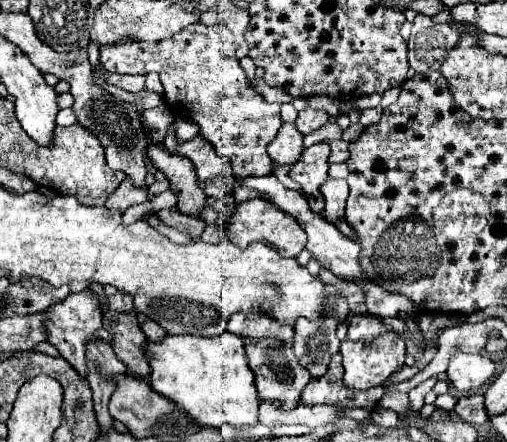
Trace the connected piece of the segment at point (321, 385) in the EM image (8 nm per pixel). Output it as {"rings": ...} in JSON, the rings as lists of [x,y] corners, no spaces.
{"rings":[[[337,353],[327,373],[319,379],[311,379],[307,387],[303,389],[303,403],[305,405],[327,405],[338,406],[343,414],[347,408],[366,408],[369,411],[377,409],[379,401],[383,397],[383,386],[373,387],[365,391],[349,389],[343,384],[343,365],[341,365],[341,353]]]}

